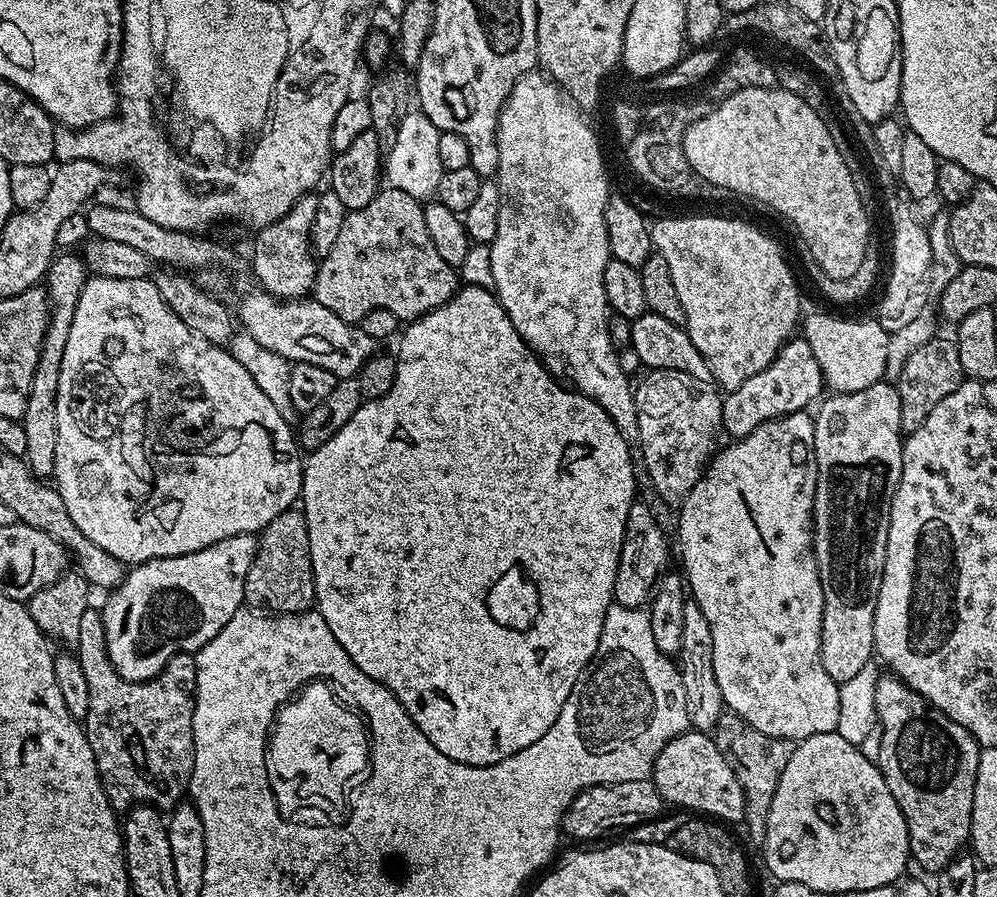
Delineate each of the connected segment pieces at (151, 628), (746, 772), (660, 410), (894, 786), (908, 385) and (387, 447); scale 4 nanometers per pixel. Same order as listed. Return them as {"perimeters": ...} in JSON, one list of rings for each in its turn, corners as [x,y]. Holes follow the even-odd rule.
{"perimeters":[[[[238,534],[222,538],[222,542],[214,542],[197,552],[147,560],[145,564],[135,565],[125,575],[123,582],[111,589],[109,596],[112,597],[105,602],[104,612],[102,608],[102,647],[107,663],[122,678],[149,680],[164,669],[170,658],[183,652],[199,652],[245,603],[244,583],[256,557],[257,543],[255,535]],[[170,586],[184,588],[196,598],[202,610],[202,628],[180,628],[180,614],[174,610],[158,610],[162,606],[154,606],[154,598],[164,600],[162,590]]],[[[727,710],[721,711],[716,720],[714,739],[718,750],[728,759],[745,792],[743,823],[748,824],[748,836],[756,843],[756,846],[763,845],[770,806],[778,790],[782,770],[786,770],[786,762],[790,762],[792,757],[793,741],[762,734],[762,730],[754,730],[754,726],[750,726],[742,718],[738,718],[733,712]]],[[[668,369],[649,371],[634,395],[638,414],[639,445],[652,488],[673,506],[694,490],[716,450],[714,438],[721,429],[721,393],[709,382]]],[[[884,674],[879,677],[877,682],[877,714],[879,716],[878,738],[880,736],[880,756],[878,755],[878,767],[882,778],[886,778],[886,786],[890,786],[890,794],[894,794],[894,802],[898,802],[898,806],[904,815],[906,822],[906,830],[908,831],[908,851],[911,859],[916,860],[931,874],[939,874],[940,871],[950,863],[955,856],[961,855],[960,848],[969,843],[972,835],[972,807],[974,806],[974,786],[978,778],[978,762],[980,761],[981,746],[974,737],[967,732],[962,726],[958,726],[958,722],[954,722],[946,714],[942,714],[942,710],[938,710],[932,704],[928,703],[926,698],[922,698],[910,686],[903,684],[897,676]]],[[[933,338],[918,346],[918,350],[914,350],[910,358],[906,358],[906,366],[902,366],[902,374],[899,380],[895,381],[894,387],[900,399],[901,433],[918,430],[918,426],[926,422],[930,410],[934,410],[934,406],[938,406],[938,402],[946,398],[946,394],[954,394],[954,390],[958,390],[958,386],[966,379],[955,339],[940,339]]],[[[461,287],[445,304],[438,306],[425,316],[419,316],[417,320],[411,321],[403,329],[399,340],[400,349],[395,349],[394,352],[396,357],[394,386],[390,386],[390,390],[382,398],[364,400],[360,409],[354,414],[354,418],[350,418],[350,422],[346,422],[346,426],[342,426],[342,430],[338,430],[338,434],[334,434],[334,438],[330,438],[330,442],[311,449],[302,464],[304,469],[302,511],[306,518],[306,526],[310,530],[310,558],[312,559],[312,577],[316,587],[315,607],[322,614],[322,618],[326,618],[326,626],[330,626],[330,634],[334,634],[334,638],[338,638],[342,650],[346,650],[346,654],[350,654],[350,658],[367,676],[374,678],[396,695],[398,702],[402,702],[402,706],[418,726],[418,730],[422,730],[422,734],[426,734],[426,738],[430,738],[432,745],[438,750],[442,750],[442,754],[446,754],[446,758],[474,766],[497,764],[518,754],[518,750],[526,750],[526,746],[538,742],[538,738],[542,738],[542,734],[546,734],[546,730],[550,730],[550,726],[554,726],[558,714],[562,714],[562,706],[566,706],[566,698],[570,698],[570,694],[574,690],[576,680],[596,655],[598,642],[602,638],[604,619],[608,608],[614,603],[615,575],[618,574],[620,551],[623,546],[624,531],[627,528],[627,515],[630,514],[633,501],[638,496],[636,494],[636,472],[632,469],[633,449],[626,442],[626,438],[622,438],[618,426],[614,426],[610,414],[606,414],[606,410],[602,410],[602,406],[598,402],[565,386],[555,376],[549,374],[548,369],[540,363],[539,356],[528,347],[526,341],[518,334],[518,330],[514,330],[506,310],[496,299],[495,291],[486,288]]]]}

